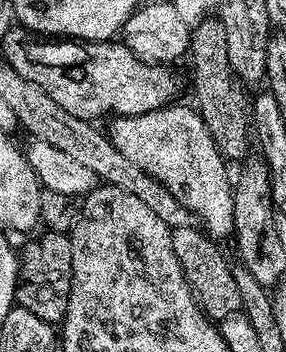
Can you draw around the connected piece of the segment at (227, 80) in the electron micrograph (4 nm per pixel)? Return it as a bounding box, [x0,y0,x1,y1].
[189,17,249,160]

